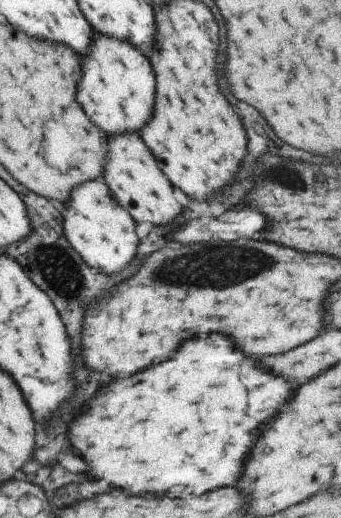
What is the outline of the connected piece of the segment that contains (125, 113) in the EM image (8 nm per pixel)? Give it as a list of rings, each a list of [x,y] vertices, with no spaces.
[[[94,30],[90,51],[80,55],[82,81],[78,85],[78,103],[86,115],[108,135],[124,135],[140,131],[152,117],[156,77],[150,61],[128,41],[106,37]]]

